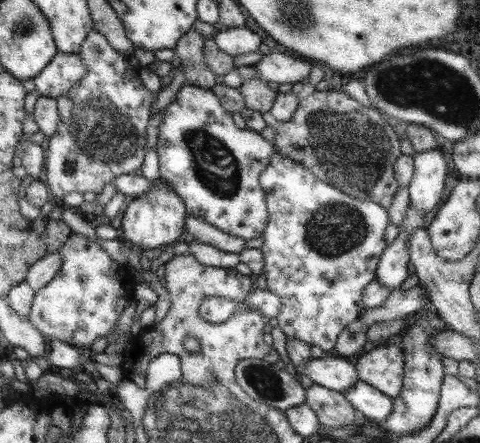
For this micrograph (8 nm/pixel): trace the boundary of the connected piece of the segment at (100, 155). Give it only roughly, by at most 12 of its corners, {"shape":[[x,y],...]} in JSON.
{"shape":[[91,31],[59,97],[52,197],[99,194],[145,156],[155,95]]}

